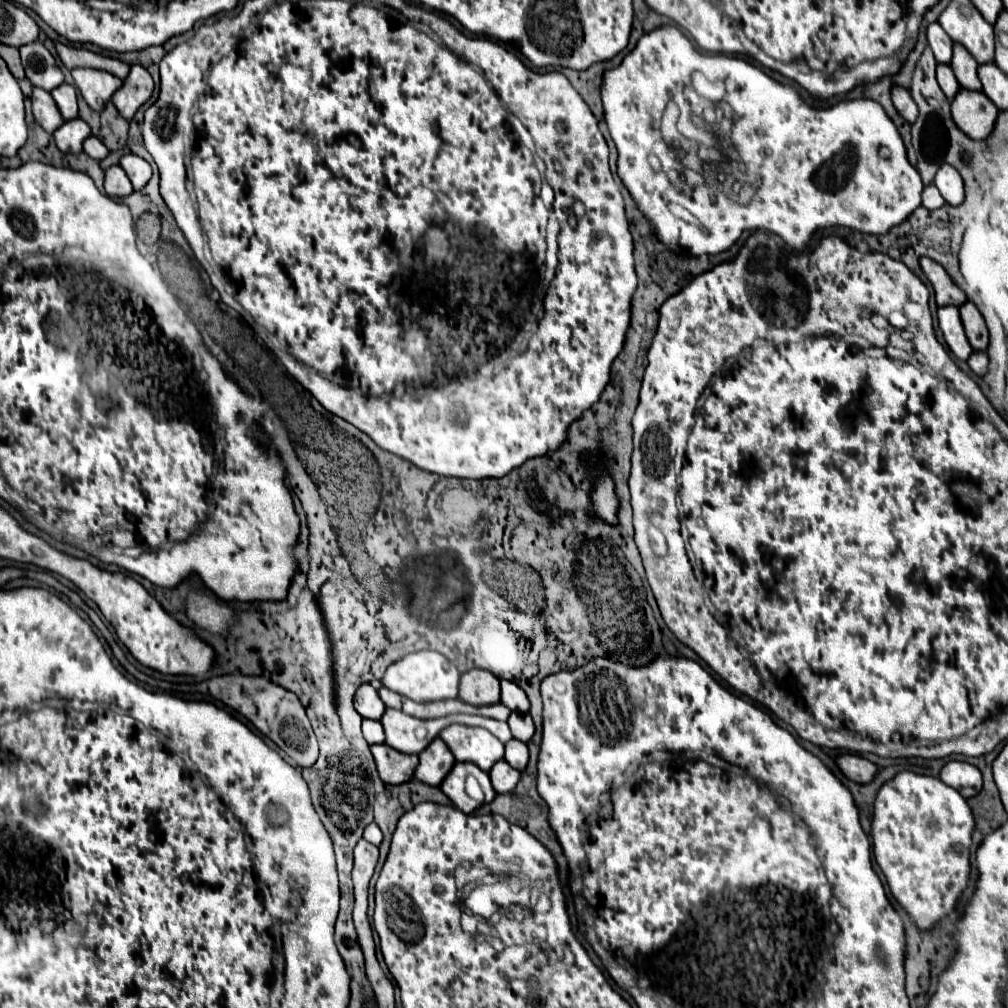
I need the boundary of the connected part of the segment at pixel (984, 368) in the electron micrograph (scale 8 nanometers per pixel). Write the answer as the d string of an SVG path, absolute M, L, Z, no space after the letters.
M972 352L972 356L968 358L968 366L974 374L984 376L988 372L988 354L986 352Z

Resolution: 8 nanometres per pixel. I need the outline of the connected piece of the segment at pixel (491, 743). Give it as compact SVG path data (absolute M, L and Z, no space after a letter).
M454 724L444 728L440 738L448 744L458 762L472 762L486 772L504 758L504 744L482 728Z

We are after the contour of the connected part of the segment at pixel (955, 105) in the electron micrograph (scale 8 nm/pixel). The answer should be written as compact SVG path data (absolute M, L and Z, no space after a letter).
M960 88L952 100L952 118L956 126L974 140L986 138L996 122L998 108L984 92L970 92Z

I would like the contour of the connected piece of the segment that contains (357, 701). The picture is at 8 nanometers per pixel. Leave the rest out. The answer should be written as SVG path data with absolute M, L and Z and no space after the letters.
M362 684L358 688L358 692L354 696L354 706L364 718L370 718L370 720L380 720L386 710L378 692L370 684Z

